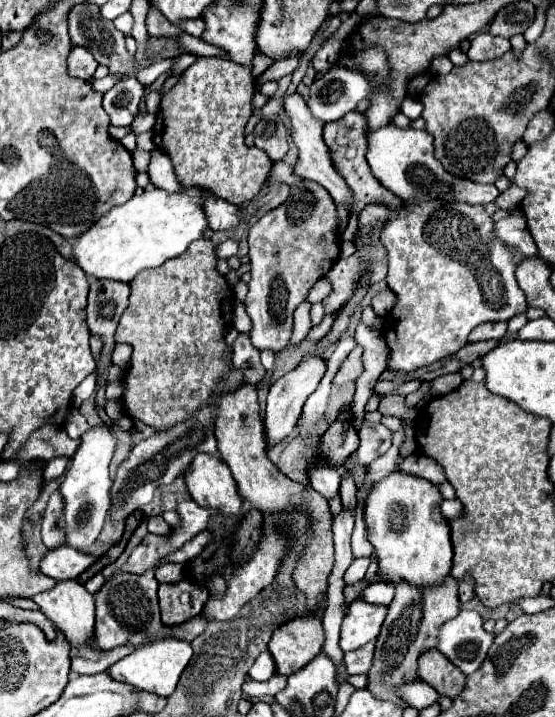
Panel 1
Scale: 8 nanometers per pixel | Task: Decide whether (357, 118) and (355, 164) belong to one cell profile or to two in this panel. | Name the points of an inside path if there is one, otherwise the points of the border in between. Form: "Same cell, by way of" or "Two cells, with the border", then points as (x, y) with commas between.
Same cell, by way of (359, 155)

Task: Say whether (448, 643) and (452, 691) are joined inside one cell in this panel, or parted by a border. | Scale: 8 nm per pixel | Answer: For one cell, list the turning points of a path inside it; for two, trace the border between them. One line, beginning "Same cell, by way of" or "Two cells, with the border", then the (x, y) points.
Two cells, with the border (436, 648), (445, 657), (447, 657), (447, 659), (451, 661), (453, 665), (456, 665), (456, 668), (459, 668), (460, 672), (463, 672), (466, 676)

